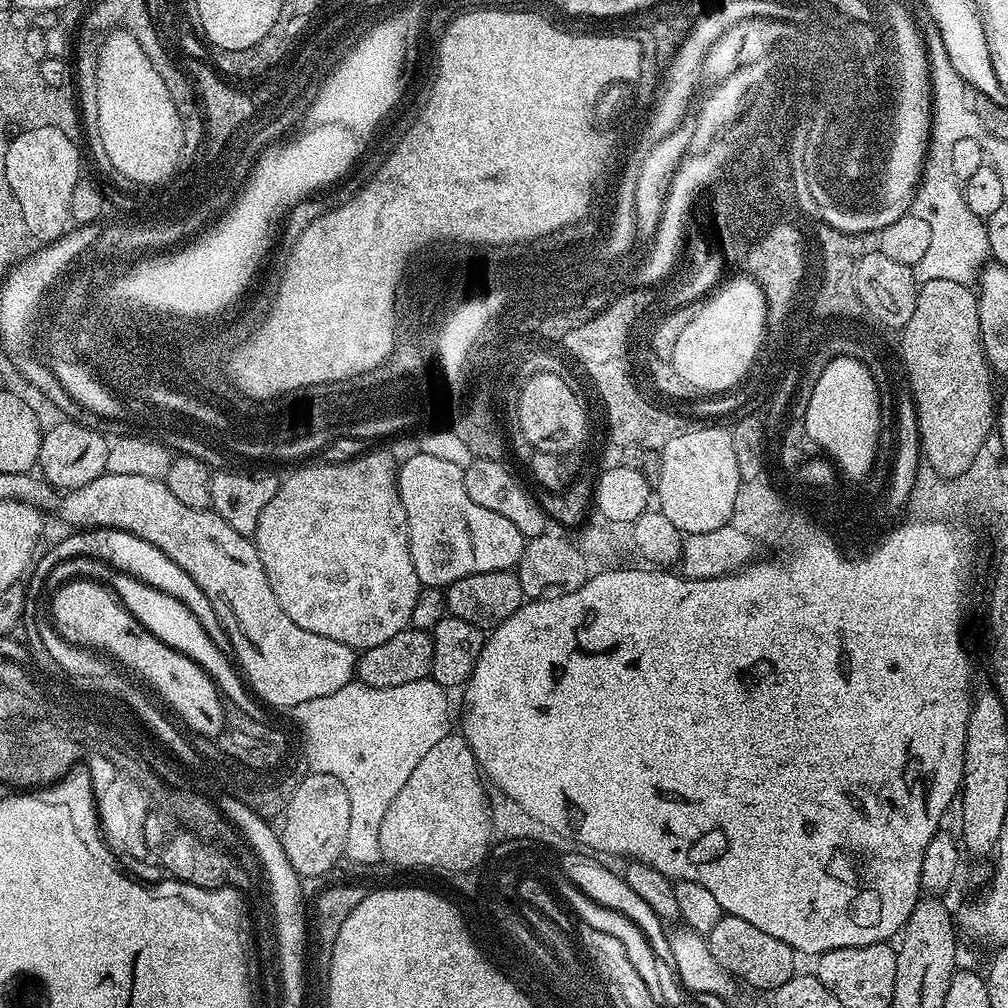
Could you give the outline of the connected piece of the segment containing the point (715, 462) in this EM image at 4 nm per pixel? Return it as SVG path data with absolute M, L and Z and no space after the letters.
M708 426L701 432L685 434L679 438L670 438L663 449L662 478L654 492L655 499L660 499L658 510L674 522L681 534L706 534L706 530L718 530L731 521L734 510L734 498L742 483L738 474L738 461L734 458L734 442L727 427Z

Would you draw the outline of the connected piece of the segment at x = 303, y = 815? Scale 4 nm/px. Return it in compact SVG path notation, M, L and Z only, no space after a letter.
M329 776L306 778L292 799L288 813L288 825L280 839L285 848L286 858L300 877L324 875L337 867L344 856L346 829L350 818L350 797L342 782L335 784Z

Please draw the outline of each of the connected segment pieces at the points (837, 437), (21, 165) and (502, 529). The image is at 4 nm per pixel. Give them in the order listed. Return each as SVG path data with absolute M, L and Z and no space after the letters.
M836 354L813 386L808 405L802 410L802 421L809 441L816 443L821 448L819 451L827 454L841 473L852 472L852 476L860 479L860 472L864 474L864 468L868 469L868 460L872 460L872 444L879 442L882 433L879 383L874 372L851 355Z
M42 126L15 133L8 141L6 177L22 208L23 227L32 240L57 240L73 223L70 200L81 182L80 152L72 138L67 132Z
M414 452L405 457L396 473L396 485L402 498L402 506L406 510L410 554L421 585L444 590L448 585L458 582L458 578L466 578L470 574L515 569L516 563L522 558L526 539L509 519L478 506L477 502L470 498L466 492L464 469L430 454Z

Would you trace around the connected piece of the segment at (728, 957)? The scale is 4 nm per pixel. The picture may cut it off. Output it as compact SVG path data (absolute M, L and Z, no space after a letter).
M725 914L718 922L718 926L707 932L706 939L710 954L720 968L726 969L728 975L739 983L741 980L742 983L749 984L750 987L757 988L765 994L775 992L778 986L782 986L782 982L790 982L790 978L797 975L798 956L792 951L791 944L782 942L782 938L766 934L766 930L758 930L758 926L746 922L746 918Z

